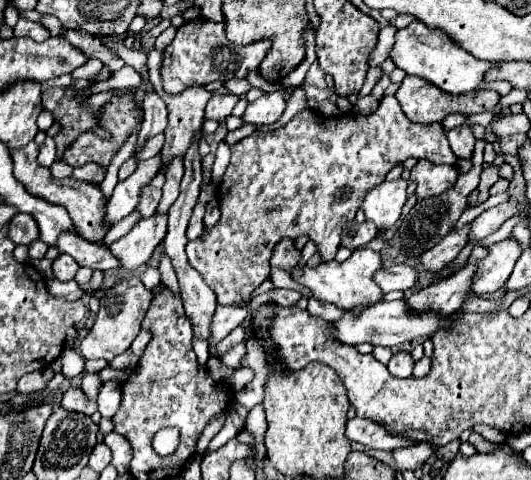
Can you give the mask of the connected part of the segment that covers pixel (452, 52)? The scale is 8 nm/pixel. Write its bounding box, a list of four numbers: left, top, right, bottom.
[390,22,498,94]

